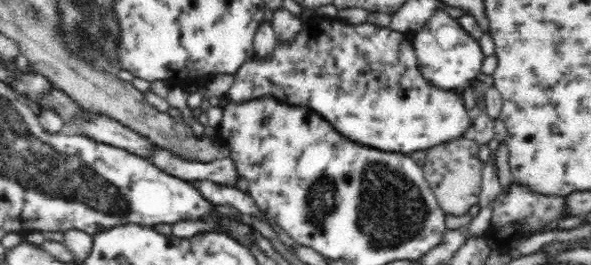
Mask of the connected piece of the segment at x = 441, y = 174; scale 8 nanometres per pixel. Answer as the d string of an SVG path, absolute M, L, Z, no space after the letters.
M461 137L427 149L422 169L445 214L459 217L480 203L483 164L479 158L479 145L475 141Z

